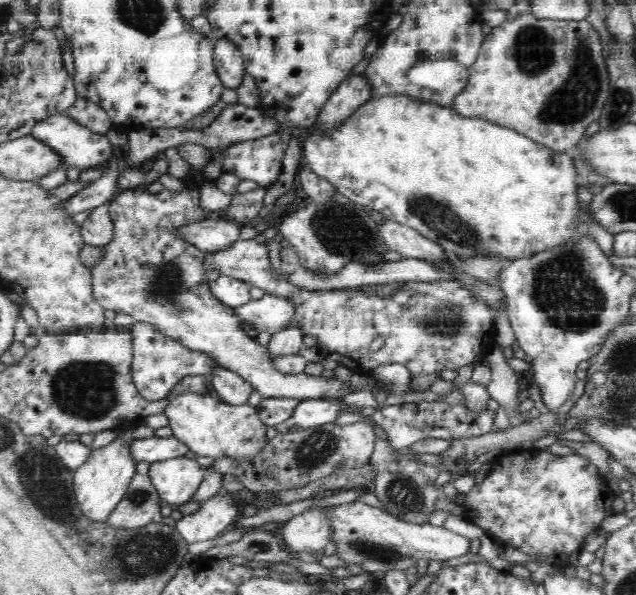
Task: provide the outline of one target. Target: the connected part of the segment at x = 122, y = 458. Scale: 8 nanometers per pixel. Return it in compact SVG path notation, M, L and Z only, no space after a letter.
M122 429L116 439L104 447L92 450L90 458L74 471L74 490L76 498L88 518L100 521L106 520L111 511L120 504L129 491L133 478L137 475L136 466L139 463L132 454L132 435L124 435Z

